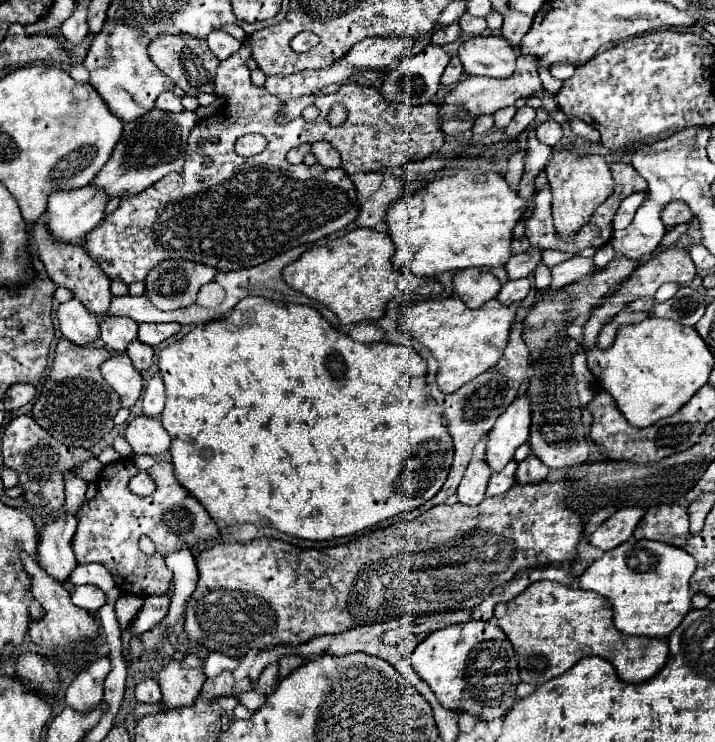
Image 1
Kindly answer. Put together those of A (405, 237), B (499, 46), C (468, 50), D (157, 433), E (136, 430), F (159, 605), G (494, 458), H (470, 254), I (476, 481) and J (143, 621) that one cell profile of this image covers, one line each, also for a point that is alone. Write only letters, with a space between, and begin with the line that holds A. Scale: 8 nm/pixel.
A H
B C
D E
F J
G
I

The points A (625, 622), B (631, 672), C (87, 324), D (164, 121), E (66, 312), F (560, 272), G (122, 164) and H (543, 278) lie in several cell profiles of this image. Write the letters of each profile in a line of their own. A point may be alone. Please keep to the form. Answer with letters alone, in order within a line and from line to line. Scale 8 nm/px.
A
B
C E
D G
F
H

